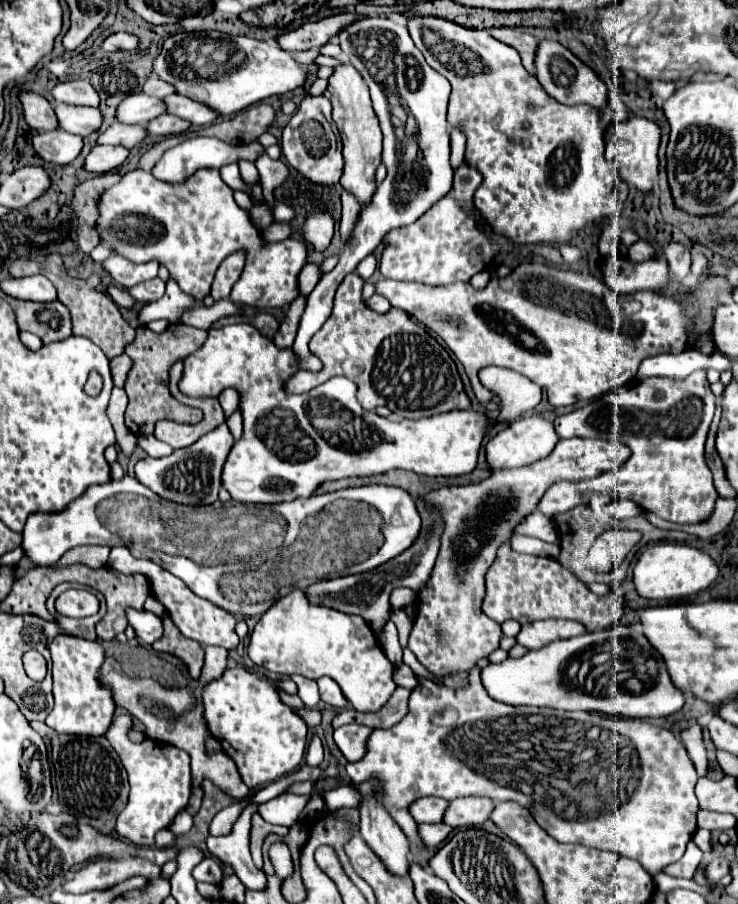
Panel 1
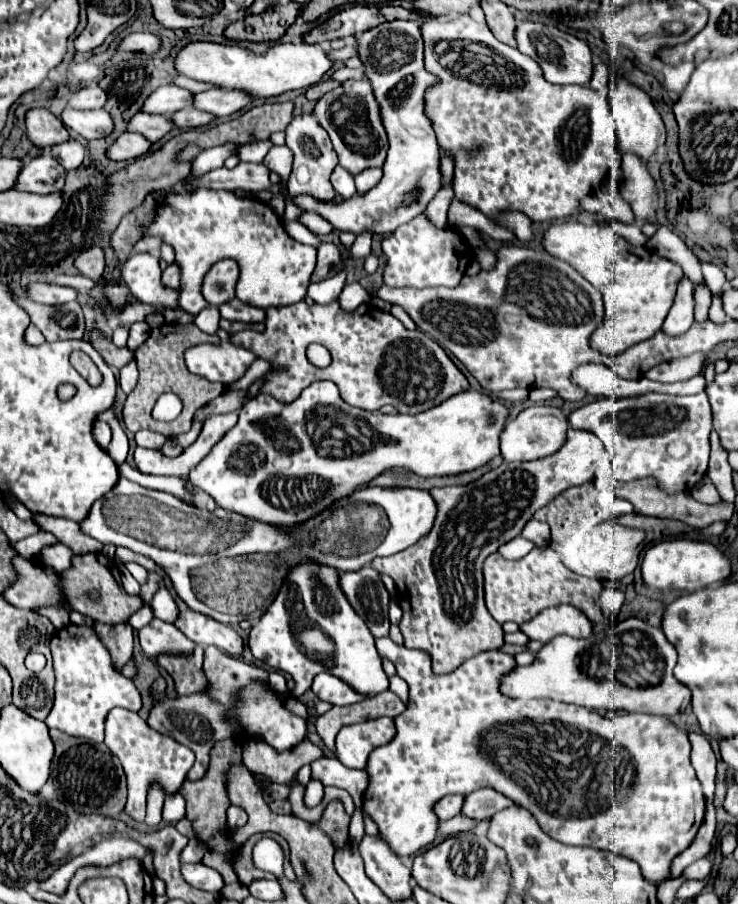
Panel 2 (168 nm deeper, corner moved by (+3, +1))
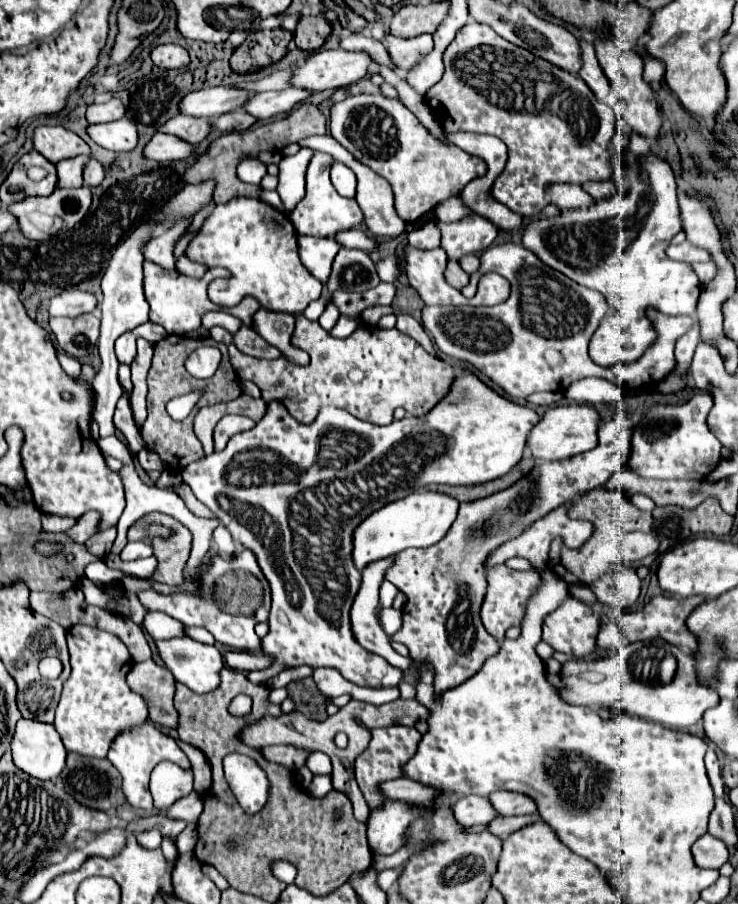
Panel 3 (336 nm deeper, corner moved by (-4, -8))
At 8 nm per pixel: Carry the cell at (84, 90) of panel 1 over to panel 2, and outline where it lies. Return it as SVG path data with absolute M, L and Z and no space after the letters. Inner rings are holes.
M89 85L71 93L69 107L71 109L101 109L105 101L107 101L107 93L97 85Z

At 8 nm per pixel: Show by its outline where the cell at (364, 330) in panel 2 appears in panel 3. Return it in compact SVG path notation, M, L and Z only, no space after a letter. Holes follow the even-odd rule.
M304 314L296 316L296 328L292 332L292 346L304 350L310 354L312 362L310 366L296 366L294 362L288 362L288 358L280 356L272 362L268 360L260 360L260 358L252 358L242 354L236 344L228 346L230 352L230 362L236 370L236 374L244 380L254 382L260 392L262 392L262 400L266 404L270 402L280 402L286 406L286 410L302 424L310 424L320 408L326 406L336 406L336 408L344 408L350 414L354 414L360 420L372 422L372 424L390 424L392 422L392 414L396 408L404 408L408 416L422 416L428 414L428 410L432 410L432 406L436 406L436 402L440 402L440 398L446 398L448 390L452 388L452 382L456 380L456 372L452 368L452 364L448 364L446 360L428 354L414 338L410 338L408 334L396 330L396 328L378 328L372 324L364 324L360 328L356 328L348 338L340 340L330 336L328 330L324 330L318 322L308 320Z

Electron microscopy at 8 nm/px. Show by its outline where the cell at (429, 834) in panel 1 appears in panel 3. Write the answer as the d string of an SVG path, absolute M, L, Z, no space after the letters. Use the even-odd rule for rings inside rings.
M530 814L530 816L510 816L510 818L494 818L494 820L488 824L488 832L504 840L508 834L512 834L512 832L520 830L522 826L532 824L532 822L536 822L536 820L538 820L536 814Z

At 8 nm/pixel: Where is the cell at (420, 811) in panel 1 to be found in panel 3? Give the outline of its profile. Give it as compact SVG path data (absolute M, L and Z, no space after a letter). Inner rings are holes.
M464 796L460 798L454 808L454 818L460 826L486 826L492 818L496 818L496 812L492 808L492 804L488 802L488 798L482 796Z

